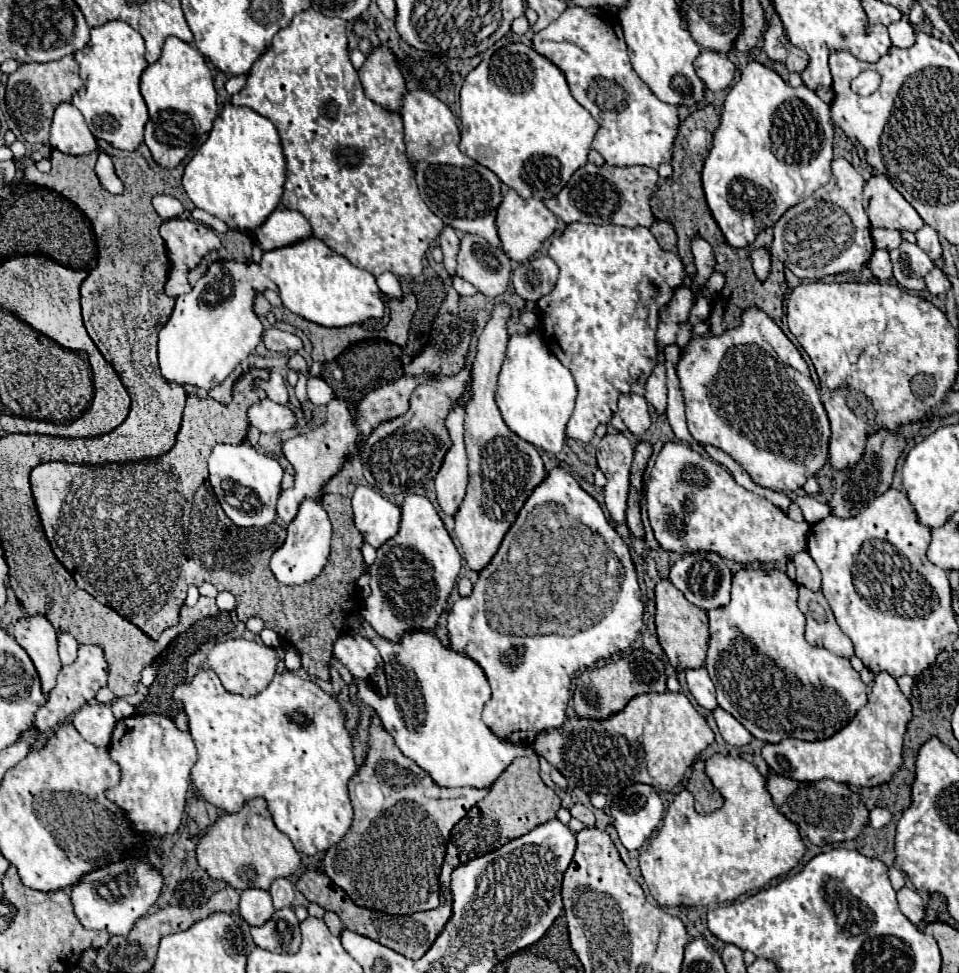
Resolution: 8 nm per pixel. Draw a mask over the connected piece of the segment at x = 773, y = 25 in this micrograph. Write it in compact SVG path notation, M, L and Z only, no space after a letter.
M771 11L771 15L769 15L769 25L767 25L767 31L765 31L763 49L769 55L769 59L785 61L785 57L787 57L785 27L783 27L783 23L781 23L781 19L779 19L779 15L775 11Z

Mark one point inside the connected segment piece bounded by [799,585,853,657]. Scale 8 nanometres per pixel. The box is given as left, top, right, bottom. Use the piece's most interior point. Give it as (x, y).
(821, 629)

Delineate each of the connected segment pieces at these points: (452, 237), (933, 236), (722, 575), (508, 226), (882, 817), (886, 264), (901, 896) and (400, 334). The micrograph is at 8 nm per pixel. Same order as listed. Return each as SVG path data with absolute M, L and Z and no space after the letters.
M449 225L443 227L443 231L439 235L439 245L441 245L443 255L445 255L445 259L443 259L445 269L449 271L449 275L455 275L455 253L459 249L459 237L457 237L453 227L449 227Z
M923 225L919 231L915 231L917 237L917 245L931 257L937 259L941 257L941 243L939 243L939 235L935 229L931 229L929 225Z
M695 551L683 555L679 561L671 565L669 581L697 607L709 611L729 603L729 589L731 589L731 569L723 563L723 559L711 551Z
M505 189L503 203L499 203L497 207L495 225L505 255L517 263L523 263L531 259L541 249L543 241L555 233L557 217L545 207L541 199L521 199L513 189Z
M873 809L869 813L869 825L875 829L881 829L889 823L889 811L887 809Z
M875 249L871 261L869 261L869 269L877 279L891 279L893 271L891 271L891 261L889 261L889 253L883 249Z
M903 887L897 891L897 901L899 901L899 909L901 913L911 921L911 923L921 923L921 919L925 917L925 901L923 897L909 887Z
M413 293L401 299L389 299L389 323L381 329L381 339L387 339L397 345L407 343L407 331L417 309L417 297Z

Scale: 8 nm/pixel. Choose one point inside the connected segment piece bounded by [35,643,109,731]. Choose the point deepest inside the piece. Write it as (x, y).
(78, 683)

